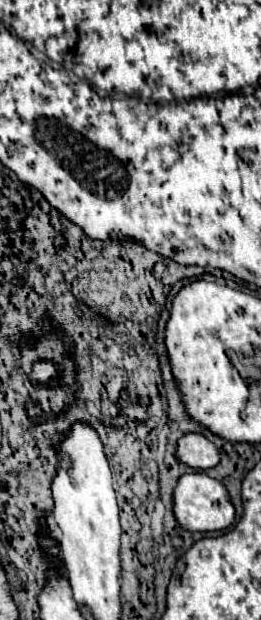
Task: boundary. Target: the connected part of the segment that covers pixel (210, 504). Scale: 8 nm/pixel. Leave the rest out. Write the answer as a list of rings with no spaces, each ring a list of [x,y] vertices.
[[[191,472],[183,474],[177,480],[177,486],[173,490],[173,514],[181,528],[191,532],[215,532],[225,530],[235,520],[235,508],[229,502],[229,494],[223,488],[221,482],[209,478],[203,472]]]

